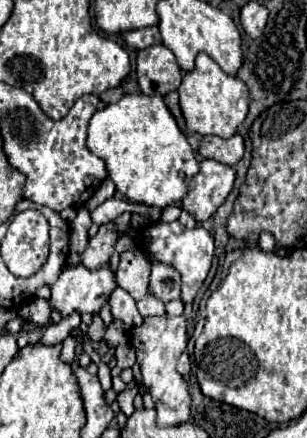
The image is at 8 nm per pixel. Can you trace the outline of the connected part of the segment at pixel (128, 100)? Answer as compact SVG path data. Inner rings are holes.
M124 95L118 103L96 111L90 119L86 145L106 163L108 179L114 181L116 191L132 203L156 207L174 205L188 191L184 173L188 173L188 177L198 173L190 143L178 129L164 99L158 95Z

